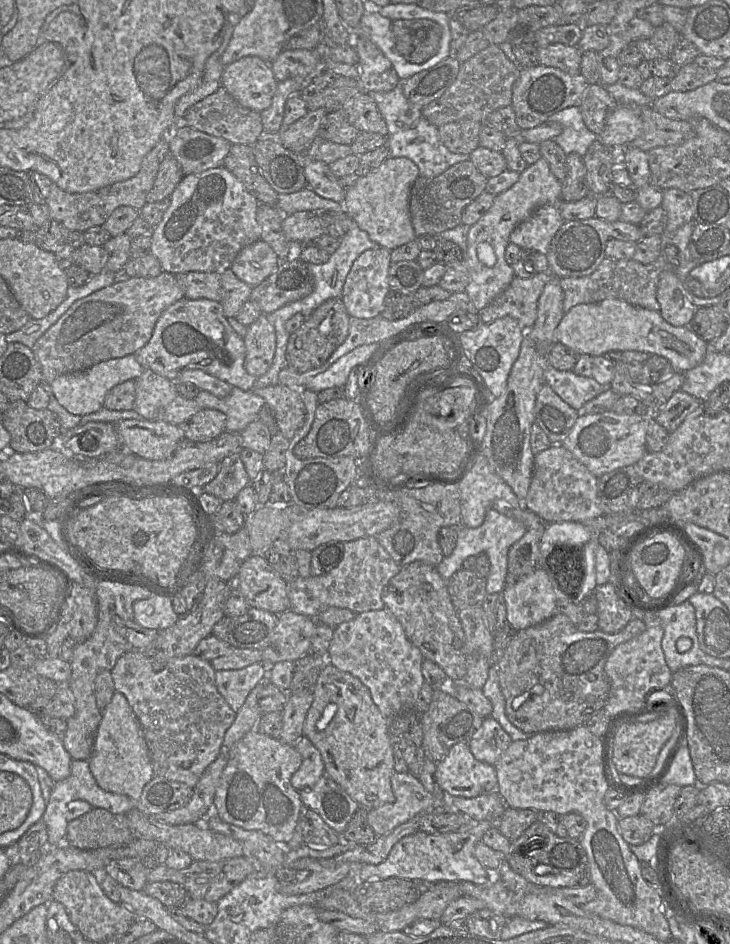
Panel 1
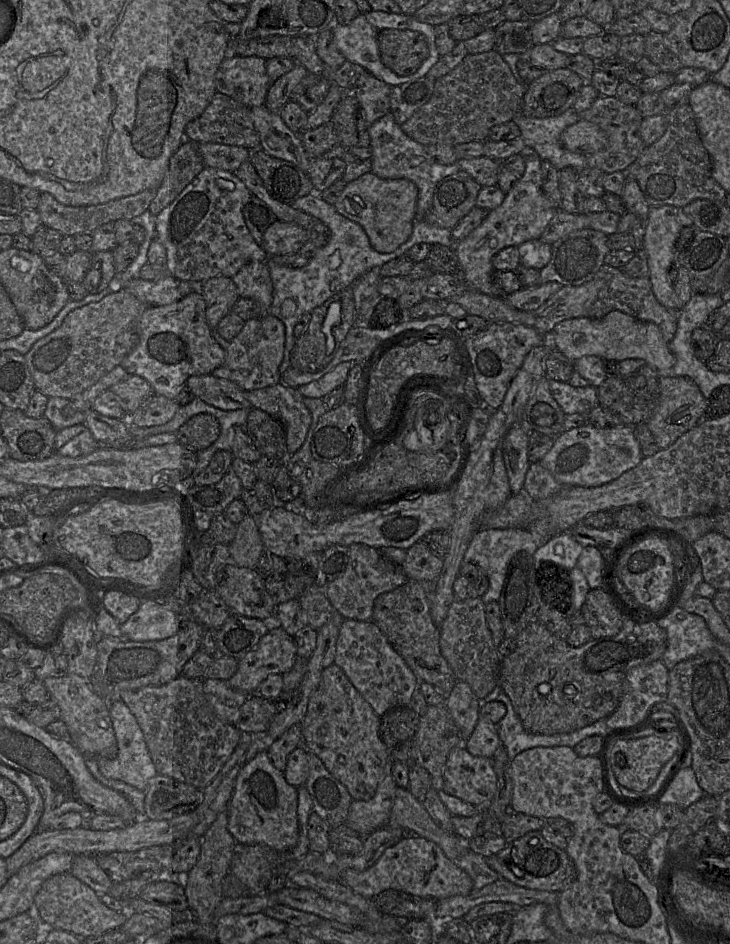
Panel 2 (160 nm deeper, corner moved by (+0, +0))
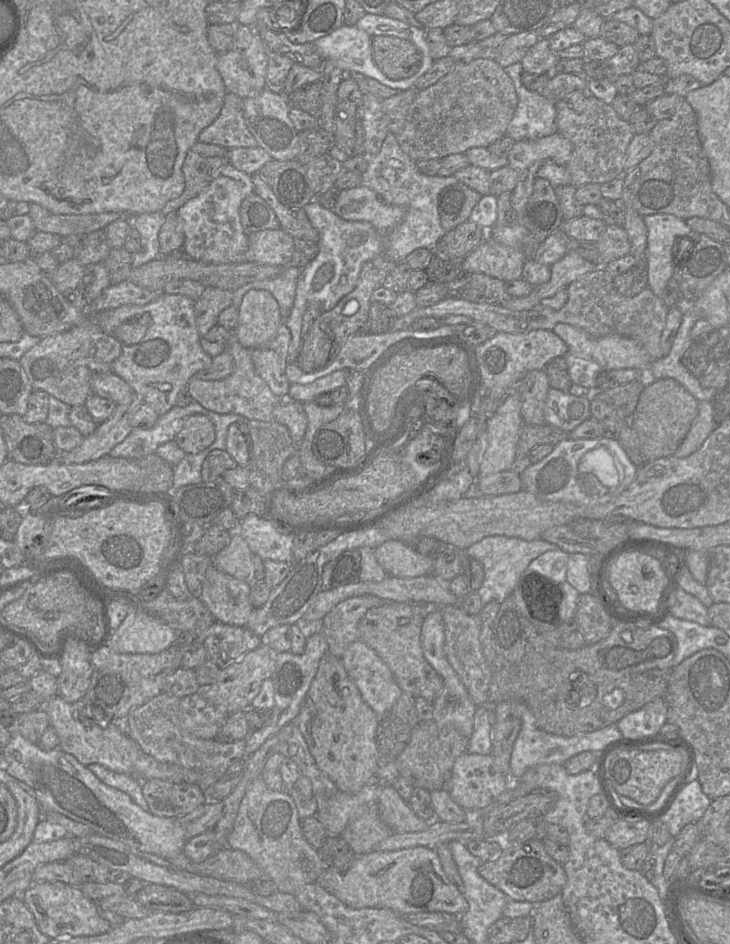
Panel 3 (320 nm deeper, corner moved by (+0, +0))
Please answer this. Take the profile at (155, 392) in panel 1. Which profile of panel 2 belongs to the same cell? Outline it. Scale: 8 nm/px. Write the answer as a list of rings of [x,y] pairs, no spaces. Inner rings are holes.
[[[130,374],[125,380],[112,385],[109,389],[122,400],[126,414],[132,414],[154,394],[152,386],[146,379]]]

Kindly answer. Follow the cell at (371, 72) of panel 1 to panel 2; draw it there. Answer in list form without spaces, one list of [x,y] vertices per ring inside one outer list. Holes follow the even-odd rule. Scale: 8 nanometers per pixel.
[[[367,71],[358,79],[352,93],[363,108],[368,125],[390,112],[392,87],[395,86],[388,85]]]

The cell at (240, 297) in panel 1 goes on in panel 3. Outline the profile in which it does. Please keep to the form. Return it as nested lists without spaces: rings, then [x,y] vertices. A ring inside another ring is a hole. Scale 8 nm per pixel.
[[[206,286],[195,300],[195,320],[200,337],[217,324],[218,315],[232,304],[233,291]]]

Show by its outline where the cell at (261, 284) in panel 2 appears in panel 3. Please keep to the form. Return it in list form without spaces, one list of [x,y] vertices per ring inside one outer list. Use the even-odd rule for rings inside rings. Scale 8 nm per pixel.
[[[251,289],[239,305],[235,333],[239,343],[248,349],[266,346],[277,335],[283,323],[279,305],[267,290]]]

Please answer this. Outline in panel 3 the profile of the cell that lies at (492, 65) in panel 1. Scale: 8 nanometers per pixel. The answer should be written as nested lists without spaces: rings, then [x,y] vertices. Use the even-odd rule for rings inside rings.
[[[477,58],[469,63],[455,63],[451,71],[435,84],[417,91],[396,138],[402,150],[414,161],[443,159],[451,154],[465,153],[471,148],[488,147],[506,135],[517,104],[513,81],[496,60]]]

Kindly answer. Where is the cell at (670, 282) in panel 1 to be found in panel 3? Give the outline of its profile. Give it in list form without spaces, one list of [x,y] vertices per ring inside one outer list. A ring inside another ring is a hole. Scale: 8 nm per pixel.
[[[659,213],[647,215],[643,219],[647,228],[647,249],[644,267],[647,272],[648,287],[654,295],[661,297],[668,281],[673,277],[675,250],[676,255],[678,251],[678,246],[675,248],[675,240],[688,237],[690,240],[698,243],[699,233],[688,226],[685,220],[672,214]]]

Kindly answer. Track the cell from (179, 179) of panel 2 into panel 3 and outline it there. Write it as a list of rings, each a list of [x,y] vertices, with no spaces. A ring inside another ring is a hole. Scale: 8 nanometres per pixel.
[[[196,142],[188,151],[182,166],[185,183],[183,192],[177,198],[169,200],[160,213],[165,217],[171,212],[176,212],[204,190],[226,164],[228,149],[215,144]]]

